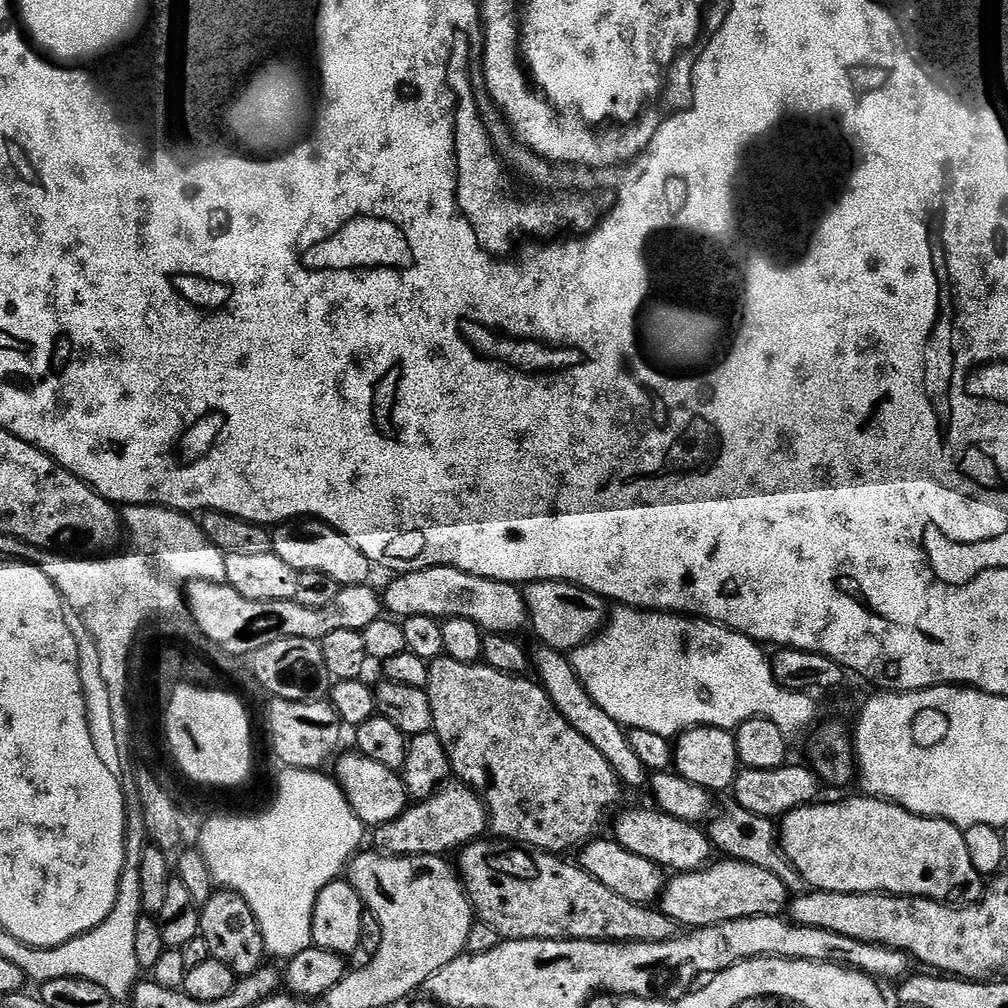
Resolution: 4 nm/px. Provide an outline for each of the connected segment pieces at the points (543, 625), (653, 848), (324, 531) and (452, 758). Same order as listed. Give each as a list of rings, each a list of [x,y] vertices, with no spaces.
[[[534,580],[523,593],[528,607],[528,624],[536,631],[539,643],[565,654],[587,644],[604,627],[610,615],[609,601],[603,596],[564,580]]]
[[[628,808],[616,820],[614,839],[630,850],[630,854],[638,854],[638,858],[646,858],[662,870],[673,868],[671,871],[676,874],[697,872],[713,859],[712,840],[703,827],[687,824],[678,818],[670,818],[665,812],[649,808]]]
[[[301,518],[299,520],[290,520],[283,524],[275,525],[271,529],[272,533],[272,552],[286,562],[298,573],[309,572],[315,574],[326,574],[327,578],[332,578],[340,588],[349,588],[359,584],[368,584],[371,581],[374,566],[338,530],[334,530],[330,525],[323,524],[320,520],[311,518]]]
[[[443,655],[428,665],[426,691],[430,698],[430,710],[434,714],[432,731],[435,732],[436,737],[439,738],[446,750],[448,761],[452,767],[451,775],[459,783],[468,785],[480,795],[481,800],[484,801],[484,807],[488,809],[488,823],[493,837],[504,842],[511,842],[516,846],[527,846],[532,850],[568,854],[564,852],[570,851],[571,848],[573,850],[579,849],[589,840],[601,835],[600,827],[603,826],[608,811],[620,800],[620,792],[622,793],[620,779],[614,774],[610,762],[606,762],[606,758],[602,758],[602,754],[598,754],[598,750],[594,750],[594,746],[590,746],[590,742],[586,742],[586,738],[582,738],[582,734],[578,734],[578,730],[574,730],[574,726],[570,726],[570,722],[566,722],[566,718],[562,718],[562,714],[558,714],[554,702],[550,702],[546,690],[540,683],[524,676],[507,676],[498,670],[489,668],[483,662],[466,664]]]

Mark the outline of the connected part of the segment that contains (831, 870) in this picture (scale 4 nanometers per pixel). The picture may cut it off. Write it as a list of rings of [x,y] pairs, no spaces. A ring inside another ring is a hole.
[[[857,794],[833,804],[807,804],[787,812],[779,821],[778,831],[785,858],[796,867],[809,889],[817,892],[889,892],[892,896],[921,896],[948,902],[955,892],[979,889],[982,884],[982,877],[970,863],[961,829],[948,820],[914,814],[890,800]]]

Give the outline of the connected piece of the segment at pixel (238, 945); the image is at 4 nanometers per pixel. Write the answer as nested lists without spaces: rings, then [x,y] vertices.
[[[227,890],[213,891],[212,897],[200,910],[200,935],[210,946],[210,957],[213,960],[230,966],[238,978],[247,978],[261,971],[263,960],[266,960],[262,930],[246,902],[237,892]]]

